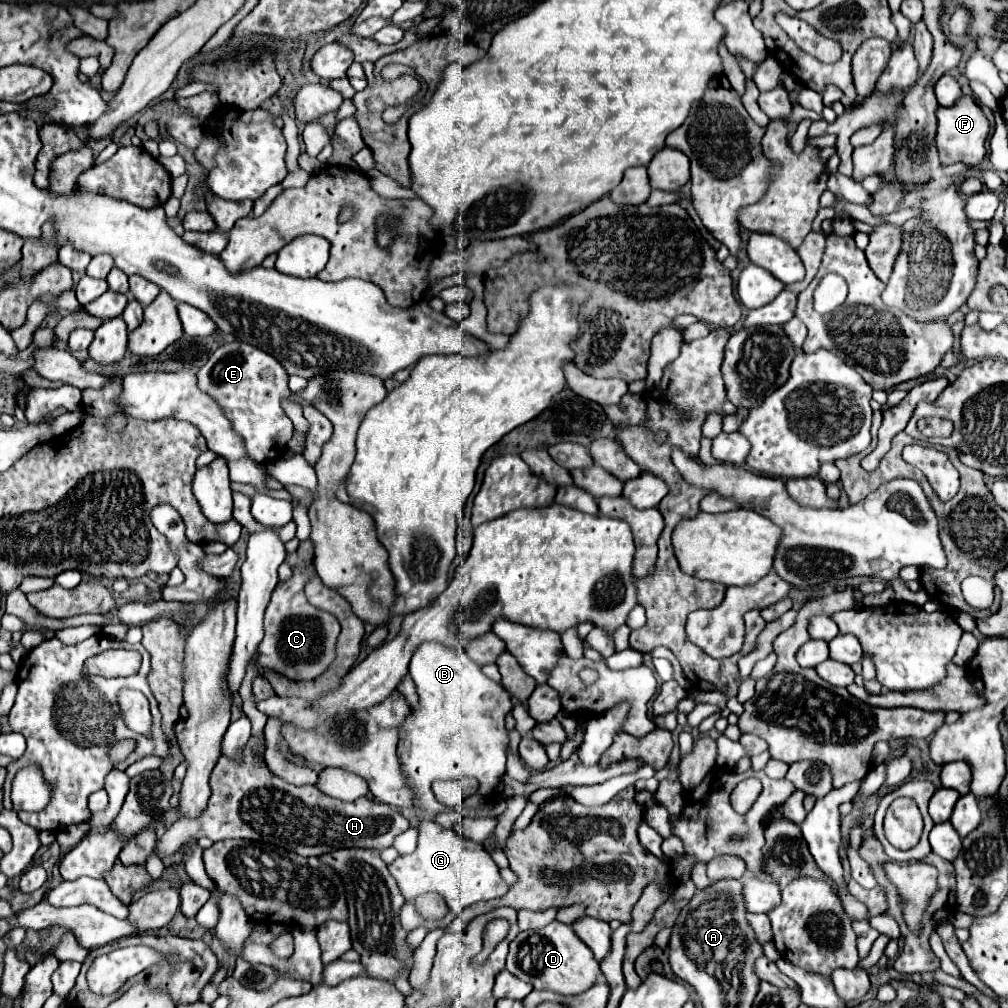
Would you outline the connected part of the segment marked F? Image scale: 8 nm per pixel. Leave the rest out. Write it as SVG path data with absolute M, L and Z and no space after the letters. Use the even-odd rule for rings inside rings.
M962 94L956 104L948 106L948 108L938 108L938 134L936 134L936 146L940 152L940 160L942 166L954 164L954 162L962 162L966 166L976 166L982 162L984 154L986 154L986 138L990 134L990 122L986 118L986 114L982 112L982 108L976 104L976 100L972 96Z

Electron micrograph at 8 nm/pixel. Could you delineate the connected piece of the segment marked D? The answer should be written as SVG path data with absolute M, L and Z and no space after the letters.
M558 920L540 930L532 930L532 934L520 932L516 940L510 942L506 968L524 982L530 982L536 990L552 990L556 994L586 992L600 976L600 966L592 950L576 936L572 926Z

